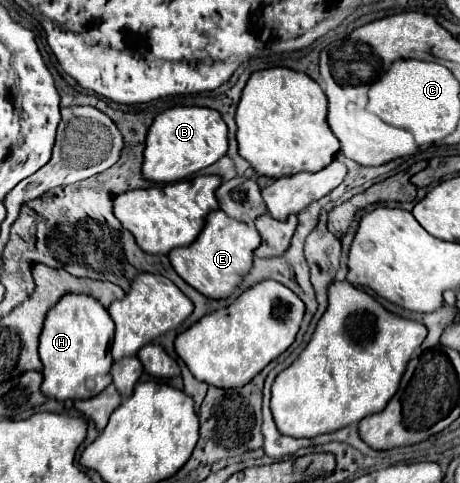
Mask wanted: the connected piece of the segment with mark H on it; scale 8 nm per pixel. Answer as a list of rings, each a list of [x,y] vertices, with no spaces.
[[[65,295],[57,305],[53,305],[45,317],[45,325],[41,331],[39,339],[39,357],[43,361],[43,383],[41,391],[47,397],[53,397],[57,401],[67,401],[67,399],[91,399],[97,393],[101,393],[109,383],[111,383],[111,353],[109,353],[109,343],[113,339],[113,321],[107,313],[107,309],[95,301],[89,295]]]

